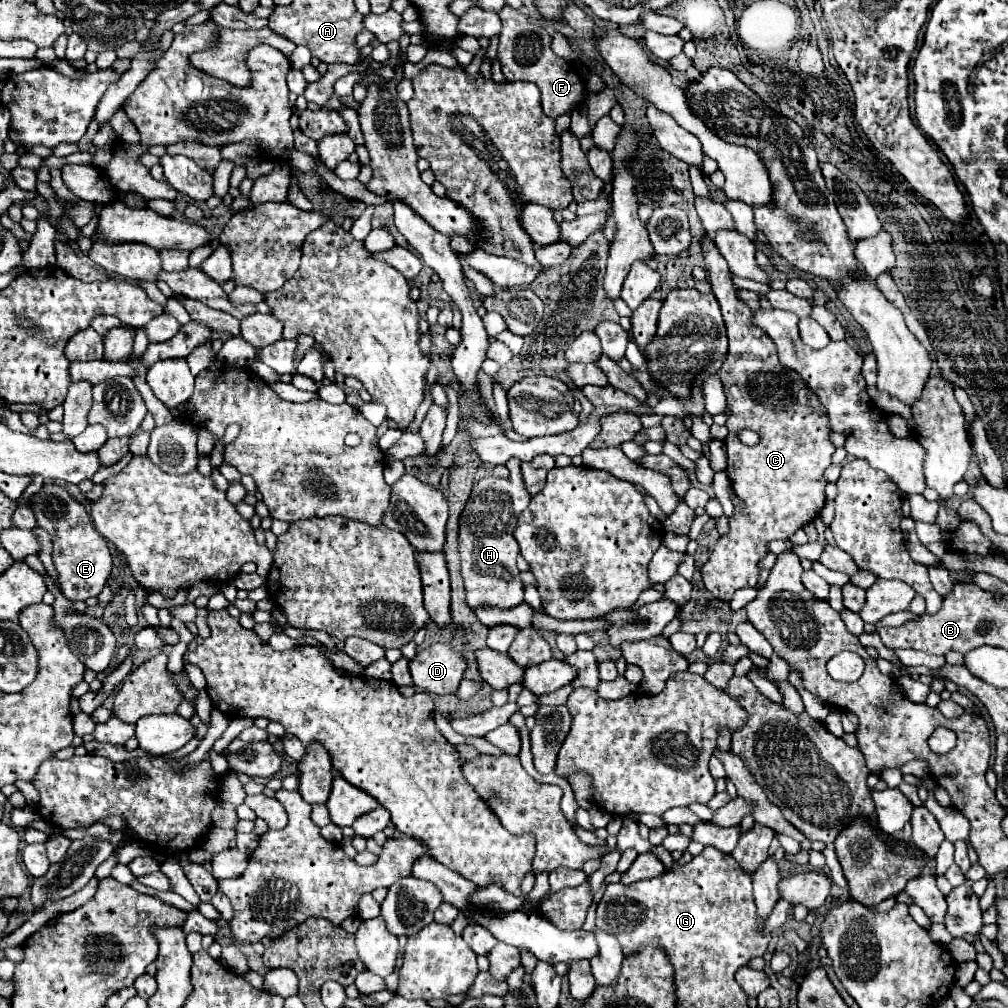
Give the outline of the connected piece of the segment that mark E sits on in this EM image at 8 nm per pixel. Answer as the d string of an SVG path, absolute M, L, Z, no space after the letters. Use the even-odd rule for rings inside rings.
M44 485L42 491L32 499L32 509L38 517L42 529L46 529L54 543L52 561L58 569L60 591L66 599L86 601L88 597L96 597L110 577L112 571L112 555L106 539L92 527L90 515L84 505L68 495L68 491L60 485Z

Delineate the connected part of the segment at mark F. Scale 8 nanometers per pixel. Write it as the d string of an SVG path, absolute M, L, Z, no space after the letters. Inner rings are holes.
M508 5L500 11L500 19L502 19L502 31L500 31L498 55L500 55L504 77L508 81L522 79L522 81L534 83L540 89L542 109L550 119L556 119L558 115L578 107L584 101L586 83L572 63L564 61L550 49L552 39L548 31L540 23L528 19L524 13Z

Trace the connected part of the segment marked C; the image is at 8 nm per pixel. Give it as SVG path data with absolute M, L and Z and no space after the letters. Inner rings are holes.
M704 237L702 241L702 251L704 251L704 261L708 267L710 275L710 285L712 293L716 295L724 323L728 329L728 353L718 369L720 381L724 383L724 393L726 393L726 413L728 421L726 427L730 435L726 437L726 451L728 451L728 477L732 481L732 489L738 495L738 499L744 503L742 509L734 509L734 515L730 517L730 531L722 535L708 557L708 561L702 567L702 581L706 589L720 601L730 601L736 589L742 587L756 587L758 577L760 577L760 561L762 557L768 555L768 543L774 539L790 539L798 529L802 529L806 523L818 517L822 505L824 505L824 487L826 487L826 477L824 469L832 463L832 455L836 447L830 441L830 423L826 421L826 411L822 409L822 403L818 397L814 397L808 389L802 377L798 379L792 371L786 371L776 355L774 343L766 333L756 329L750 323L752 309L742 303L736 295L736 287L730 279L730 269L726 259L718 253L716 245L710 241L710 237ZM742 427L750 427L760 433L762 441L756 447L746 447L736 439L736 431Z

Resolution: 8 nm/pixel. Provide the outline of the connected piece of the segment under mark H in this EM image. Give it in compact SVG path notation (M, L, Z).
M508 461L510 479L498 477L482 477L474 483L470 499L460 513L458 527L458 553L460 553L460 573L466 589L466 603L472 609L478 607L500 607L510 609L524 601L524 587L520 579L520 571L516 567L516 557L520 553L518 543L514 539L514 529L518 521L518 513L522 513L530 495L522 483L520 461Z

